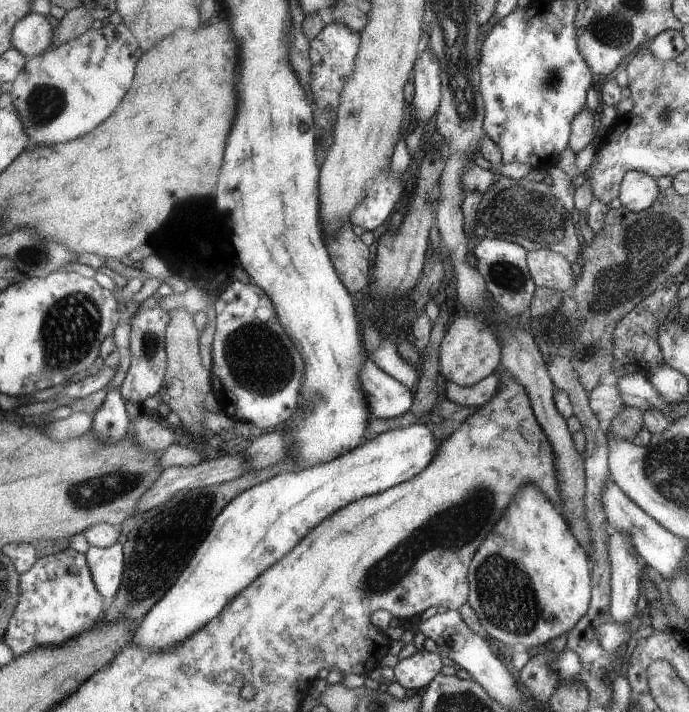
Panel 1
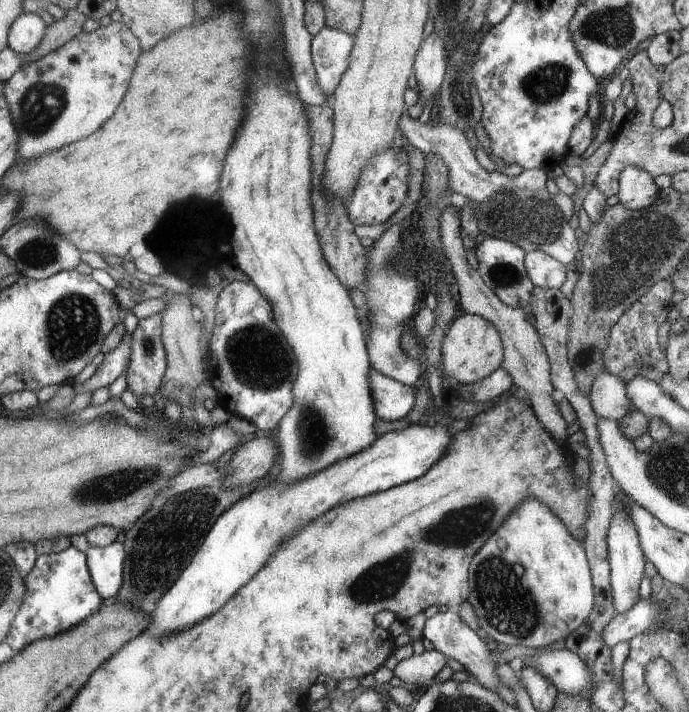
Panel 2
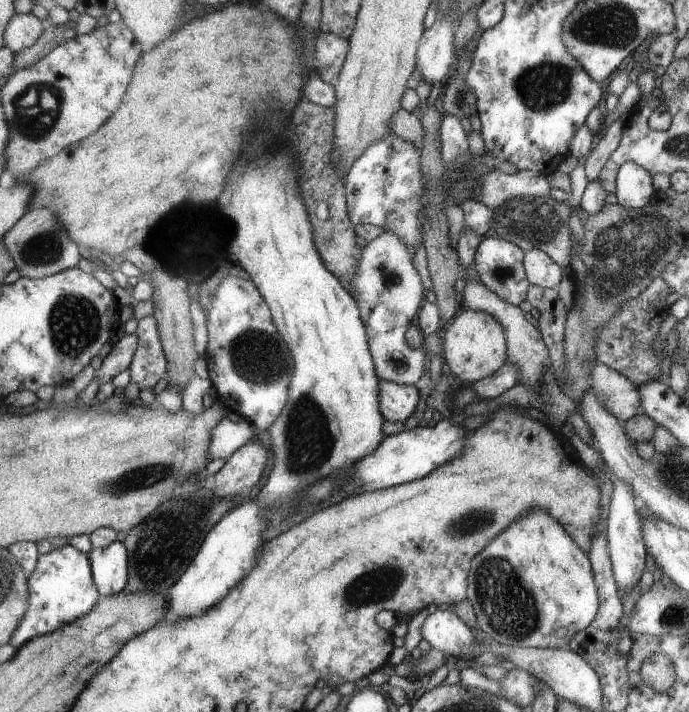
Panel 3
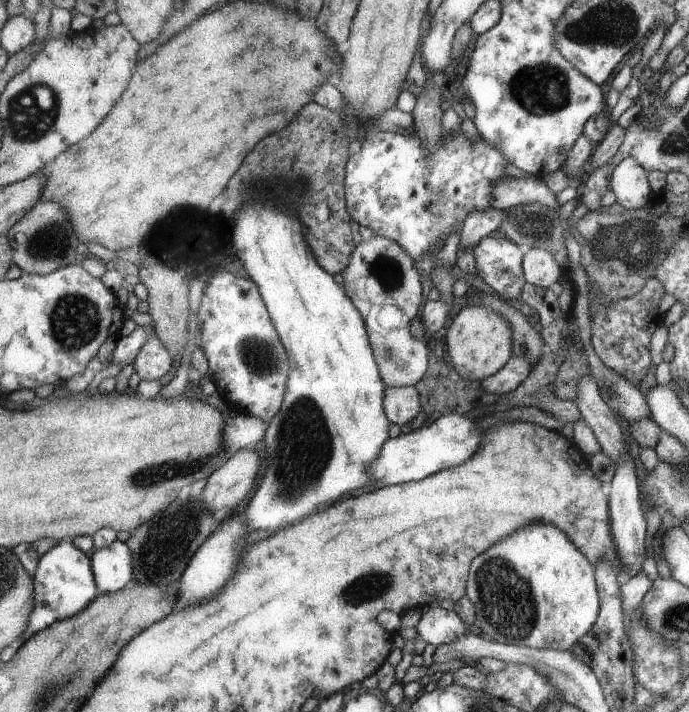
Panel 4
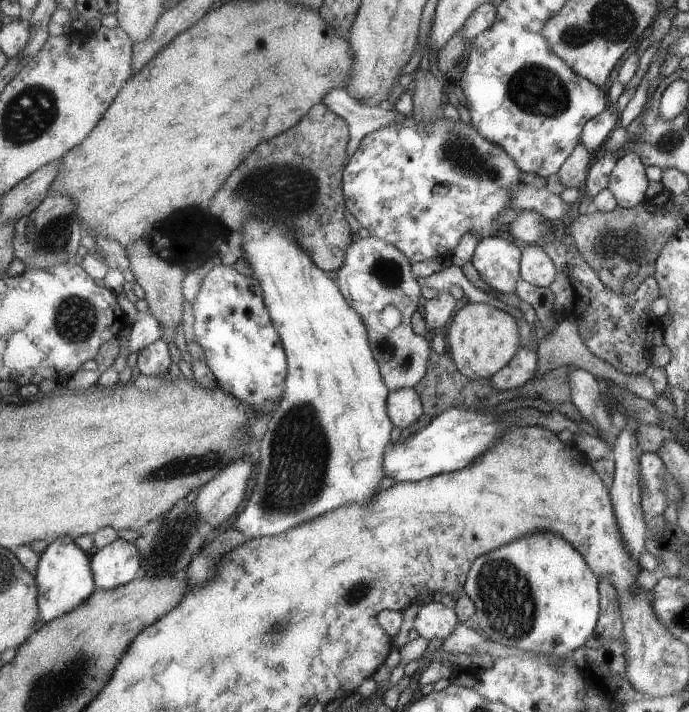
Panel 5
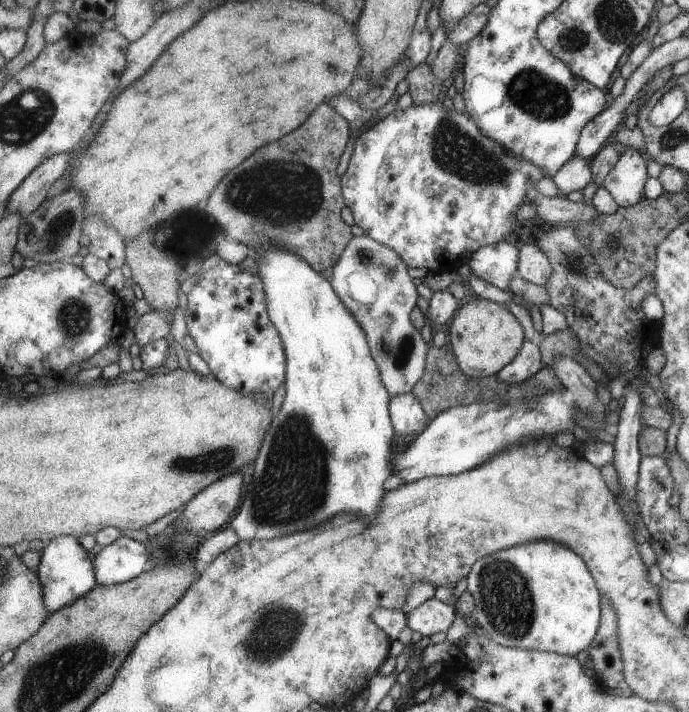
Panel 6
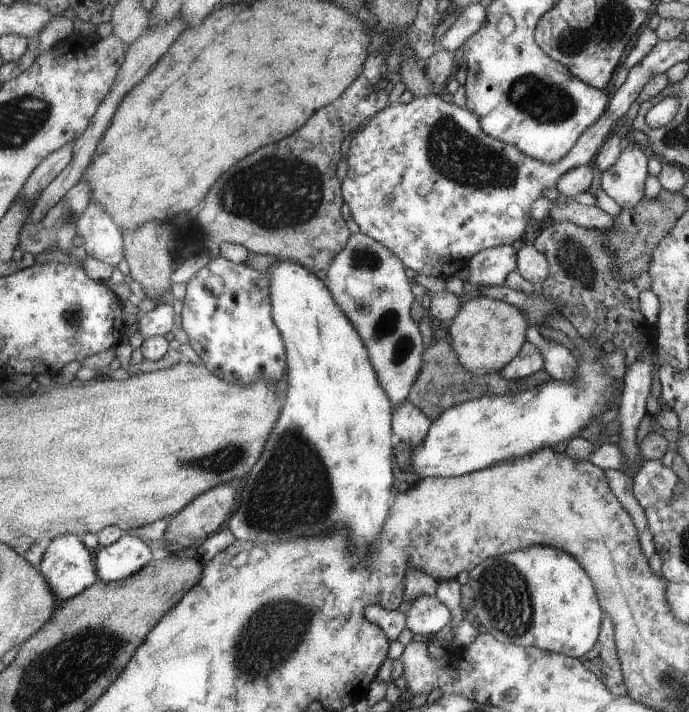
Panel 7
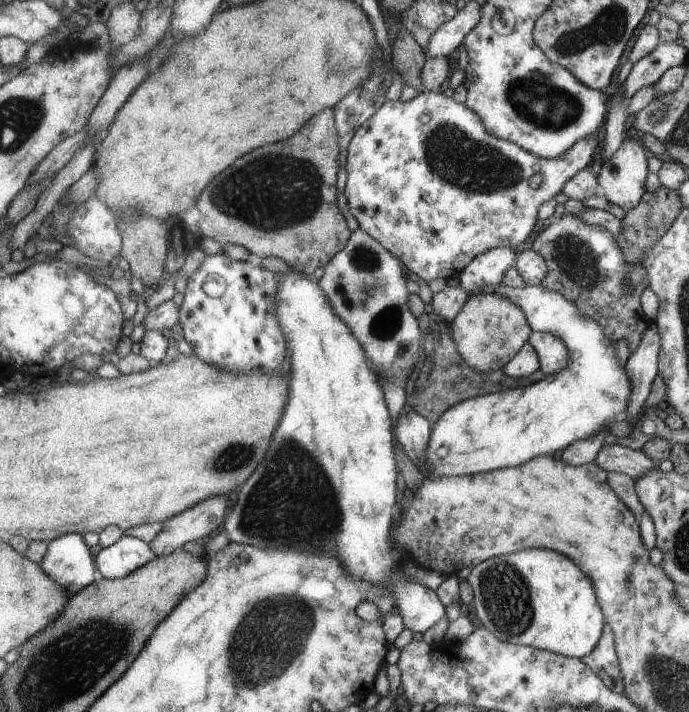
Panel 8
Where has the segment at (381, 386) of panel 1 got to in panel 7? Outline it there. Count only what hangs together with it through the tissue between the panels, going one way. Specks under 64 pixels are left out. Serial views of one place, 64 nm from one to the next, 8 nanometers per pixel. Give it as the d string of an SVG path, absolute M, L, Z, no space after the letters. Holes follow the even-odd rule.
M411 401L395 405L392 418L394 433L397 440L405 441L412 446L412 450L423 440L428 433L432 420L419 410Z

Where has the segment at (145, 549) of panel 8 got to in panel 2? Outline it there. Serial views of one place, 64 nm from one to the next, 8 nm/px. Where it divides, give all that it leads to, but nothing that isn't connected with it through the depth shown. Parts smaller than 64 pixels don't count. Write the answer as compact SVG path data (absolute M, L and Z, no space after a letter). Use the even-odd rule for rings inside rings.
M114 541L105 547L90 547L84 554L87 554L91 579L101 599L110 600L115 597L123 580L123 544Z

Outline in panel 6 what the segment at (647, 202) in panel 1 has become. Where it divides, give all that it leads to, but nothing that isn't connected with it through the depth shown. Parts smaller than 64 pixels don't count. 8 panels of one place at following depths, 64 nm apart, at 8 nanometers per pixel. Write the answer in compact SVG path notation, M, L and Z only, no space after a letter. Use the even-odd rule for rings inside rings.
M622 148L617 162L605 175L601 186L605 187L618 207L630 207L643 197L647 160L643 151Z

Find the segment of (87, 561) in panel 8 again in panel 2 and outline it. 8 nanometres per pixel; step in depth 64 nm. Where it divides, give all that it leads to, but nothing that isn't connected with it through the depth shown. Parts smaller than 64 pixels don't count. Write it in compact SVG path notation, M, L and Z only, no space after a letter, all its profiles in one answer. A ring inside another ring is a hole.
M70 545L59 553L39 555L35 569L27 575L27 596L15 624L7 636L7 644L16 651L26 649L33 642L55 637L70 630L88 618L102 605L101 596L89 578L89 564L85 564L85 554Z

